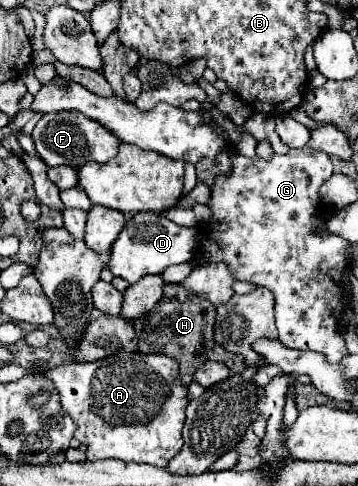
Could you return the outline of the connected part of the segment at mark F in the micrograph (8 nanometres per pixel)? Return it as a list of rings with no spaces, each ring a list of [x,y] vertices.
[[[52,112],[44,114],[32,132],[32,140],[38,156],[46,166],[70,166],[80,168],[86,162],[108,162],[118,154],[120,140],[100,122],[80,114],[80,112]]]

